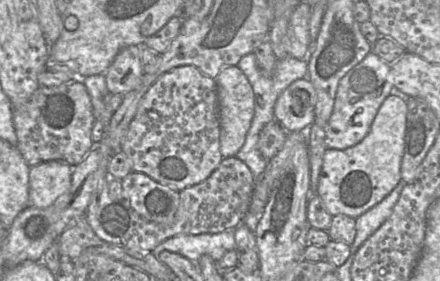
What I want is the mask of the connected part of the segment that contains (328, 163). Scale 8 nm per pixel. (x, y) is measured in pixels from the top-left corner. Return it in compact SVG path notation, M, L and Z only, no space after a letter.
M388 95L381 104L371 128L358 144L343 149L326 149L319 177L317 194L332 215L343 214L356 219L382 201L401 181L401 162L405 150L407 103L398 95Z

